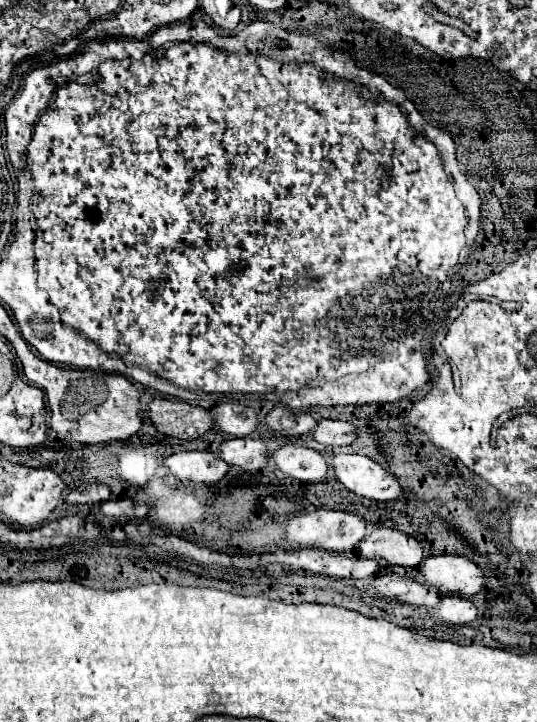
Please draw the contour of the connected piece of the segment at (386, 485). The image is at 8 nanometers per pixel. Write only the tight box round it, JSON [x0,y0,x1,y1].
[333,453,401,501]

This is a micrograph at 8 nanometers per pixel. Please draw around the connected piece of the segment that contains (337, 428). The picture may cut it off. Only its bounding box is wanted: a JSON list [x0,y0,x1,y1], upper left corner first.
[313,419,355,445]

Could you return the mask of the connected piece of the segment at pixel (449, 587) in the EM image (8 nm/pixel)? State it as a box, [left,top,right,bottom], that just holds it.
[423,555,483,597]

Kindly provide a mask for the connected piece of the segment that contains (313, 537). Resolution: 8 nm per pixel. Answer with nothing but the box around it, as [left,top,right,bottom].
[285,509,365,553]

